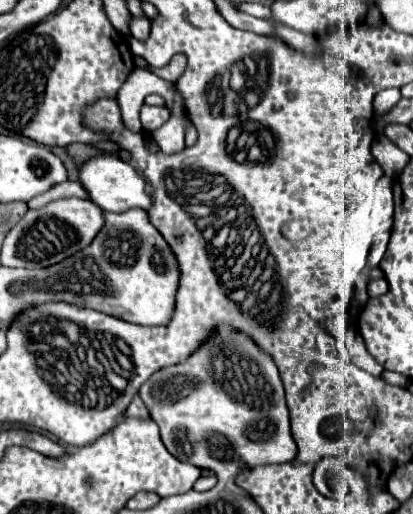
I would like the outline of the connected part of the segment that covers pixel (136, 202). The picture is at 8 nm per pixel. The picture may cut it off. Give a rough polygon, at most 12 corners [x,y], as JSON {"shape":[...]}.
{"shape":[[116,155],[78,167],[88,199],[104,211],[148,209],[144,177]]}

